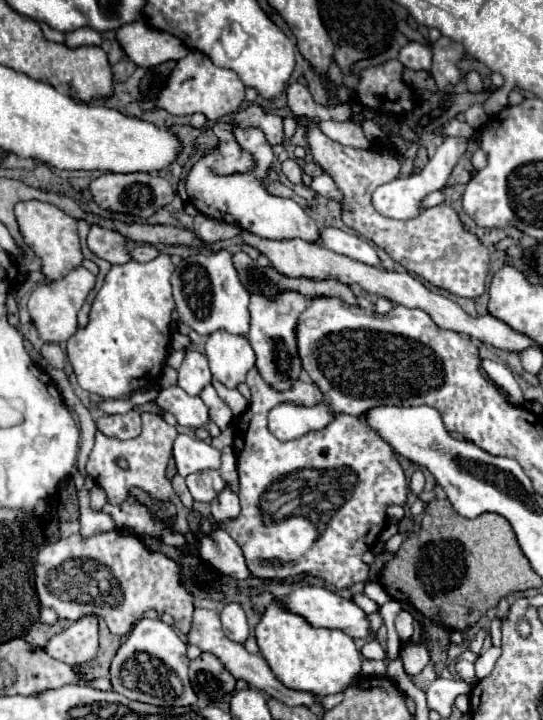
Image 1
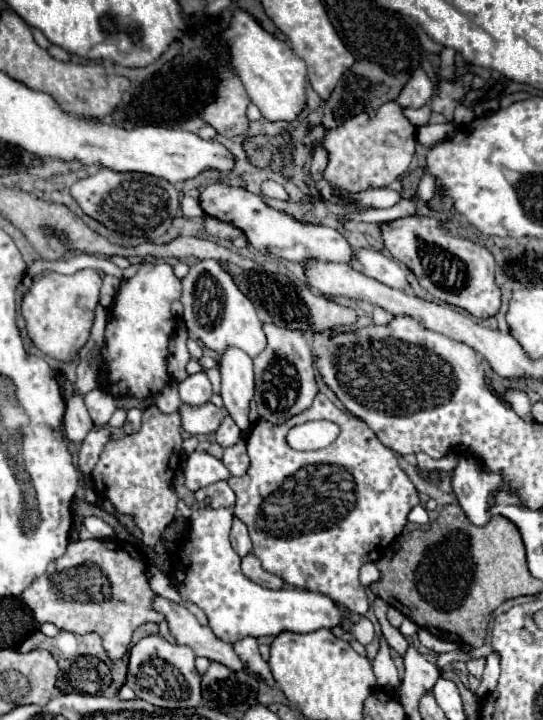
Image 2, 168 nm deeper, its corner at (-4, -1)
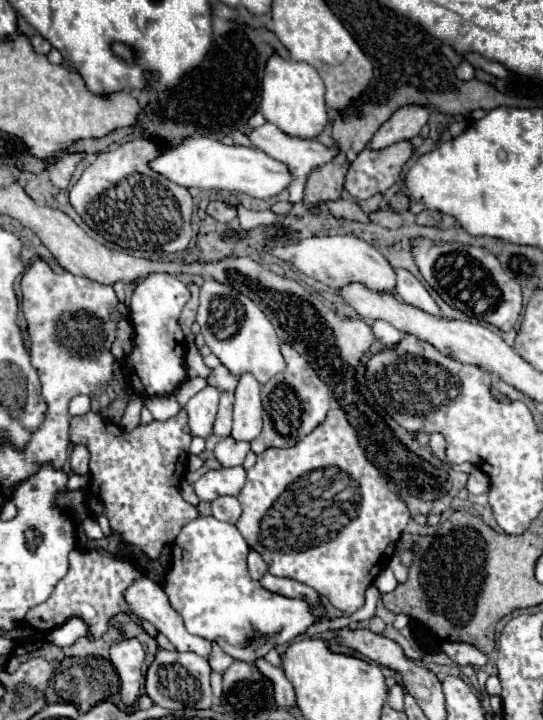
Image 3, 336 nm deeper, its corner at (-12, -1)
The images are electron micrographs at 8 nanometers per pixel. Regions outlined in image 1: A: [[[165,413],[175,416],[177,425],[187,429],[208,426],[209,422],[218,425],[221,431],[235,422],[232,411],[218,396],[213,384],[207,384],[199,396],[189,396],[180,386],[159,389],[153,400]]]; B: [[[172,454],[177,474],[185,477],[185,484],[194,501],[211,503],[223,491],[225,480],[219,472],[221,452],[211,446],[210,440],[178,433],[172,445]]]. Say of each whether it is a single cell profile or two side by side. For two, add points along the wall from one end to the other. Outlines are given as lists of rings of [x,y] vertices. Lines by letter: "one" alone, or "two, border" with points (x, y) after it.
A: two, border (199, 394), (207, 408), (210, 421)
B: two, border (218, 470), (207, 468), (194, 471), (185, 477)

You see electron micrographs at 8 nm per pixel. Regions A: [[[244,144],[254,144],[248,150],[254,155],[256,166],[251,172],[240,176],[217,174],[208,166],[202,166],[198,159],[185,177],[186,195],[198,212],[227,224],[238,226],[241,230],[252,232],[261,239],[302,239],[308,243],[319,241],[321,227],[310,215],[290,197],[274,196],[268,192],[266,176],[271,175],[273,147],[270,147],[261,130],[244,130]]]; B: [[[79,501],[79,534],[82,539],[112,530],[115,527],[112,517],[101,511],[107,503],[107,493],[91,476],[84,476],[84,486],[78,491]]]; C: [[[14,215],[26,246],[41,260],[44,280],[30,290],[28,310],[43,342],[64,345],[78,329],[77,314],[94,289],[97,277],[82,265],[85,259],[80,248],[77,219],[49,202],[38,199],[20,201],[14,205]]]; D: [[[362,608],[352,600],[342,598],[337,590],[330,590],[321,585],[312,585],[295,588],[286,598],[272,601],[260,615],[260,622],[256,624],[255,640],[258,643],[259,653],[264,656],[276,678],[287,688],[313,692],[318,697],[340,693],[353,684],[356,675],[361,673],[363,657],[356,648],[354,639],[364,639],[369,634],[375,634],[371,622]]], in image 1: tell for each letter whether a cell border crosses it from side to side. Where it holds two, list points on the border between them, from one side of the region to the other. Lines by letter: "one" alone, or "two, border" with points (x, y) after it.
A: one
B: two, border (95, 484), (89, 492), (89, 505), (95, 511), (100, 511)
C: two, border (80, 266), (72, 269), (60, 279), (50, 283), (42, 282)
D: two, border (278, 601), (289, 611), (303, 616), (313, 625), (343, 630), (353, 639)

